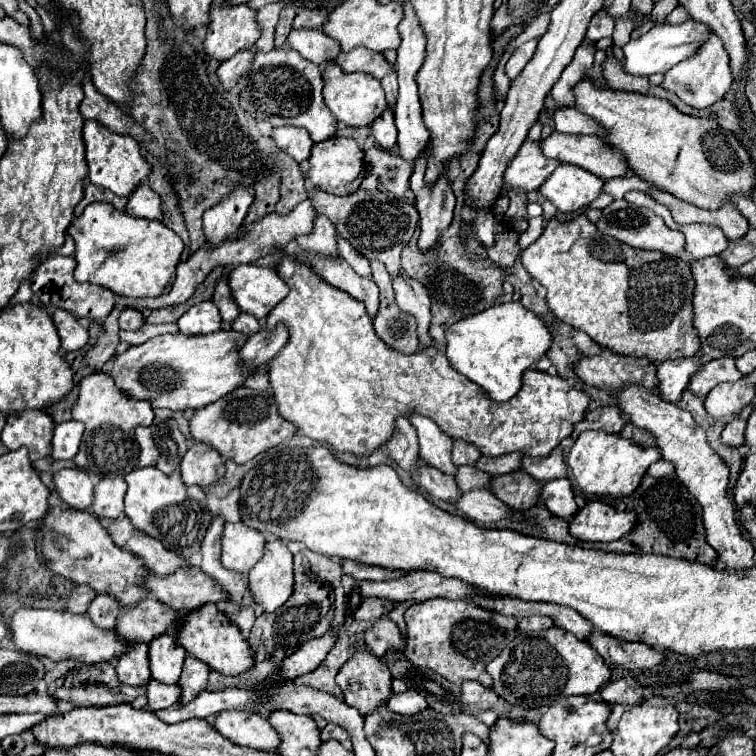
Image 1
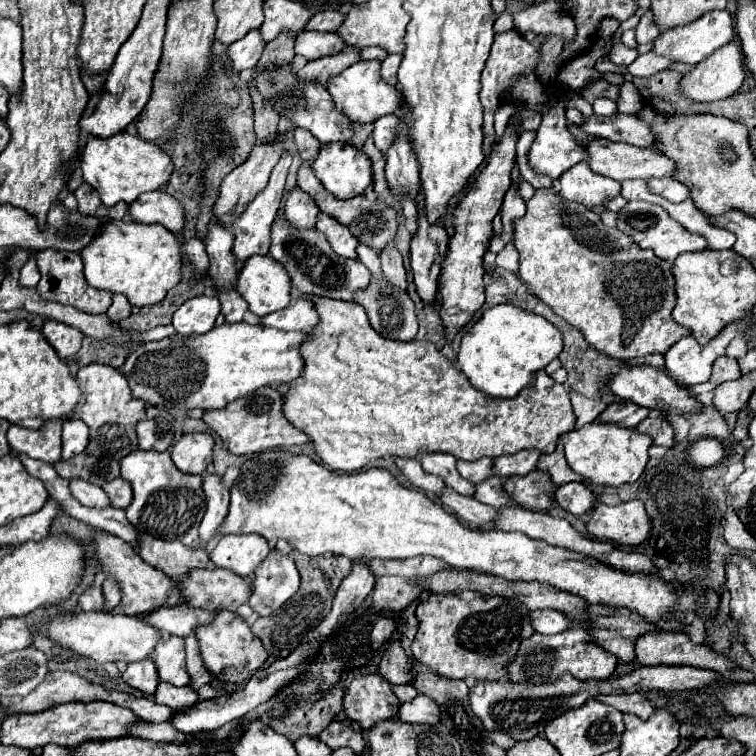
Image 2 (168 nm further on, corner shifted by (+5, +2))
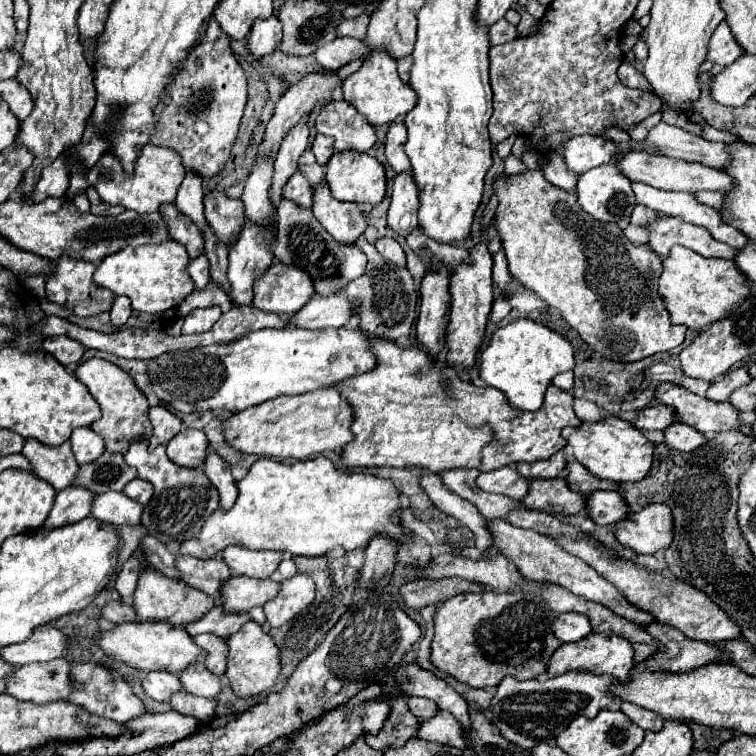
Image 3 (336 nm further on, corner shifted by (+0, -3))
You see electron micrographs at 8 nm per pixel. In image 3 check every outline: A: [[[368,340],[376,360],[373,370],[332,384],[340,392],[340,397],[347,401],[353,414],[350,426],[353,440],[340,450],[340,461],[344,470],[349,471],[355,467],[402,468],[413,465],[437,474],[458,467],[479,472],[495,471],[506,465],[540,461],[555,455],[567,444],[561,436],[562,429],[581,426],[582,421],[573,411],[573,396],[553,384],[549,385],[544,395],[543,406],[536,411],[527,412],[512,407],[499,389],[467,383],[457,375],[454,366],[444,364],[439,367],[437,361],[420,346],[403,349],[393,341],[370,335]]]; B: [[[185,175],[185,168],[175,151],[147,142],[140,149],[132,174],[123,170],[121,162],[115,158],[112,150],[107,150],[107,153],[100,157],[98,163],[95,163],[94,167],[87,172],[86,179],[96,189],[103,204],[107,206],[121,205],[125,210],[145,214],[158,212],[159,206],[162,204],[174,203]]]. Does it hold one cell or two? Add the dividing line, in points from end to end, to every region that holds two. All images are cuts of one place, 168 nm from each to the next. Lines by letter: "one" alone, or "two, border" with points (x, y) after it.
A: one
B: one

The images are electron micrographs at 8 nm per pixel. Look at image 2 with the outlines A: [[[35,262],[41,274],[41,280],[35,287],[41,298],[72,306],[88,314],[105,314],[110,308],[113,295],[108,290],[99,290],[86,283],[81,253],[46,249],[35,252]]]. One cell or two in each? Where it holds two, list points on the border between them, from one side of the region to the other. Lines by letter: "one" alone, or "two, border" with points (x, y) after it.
A: one

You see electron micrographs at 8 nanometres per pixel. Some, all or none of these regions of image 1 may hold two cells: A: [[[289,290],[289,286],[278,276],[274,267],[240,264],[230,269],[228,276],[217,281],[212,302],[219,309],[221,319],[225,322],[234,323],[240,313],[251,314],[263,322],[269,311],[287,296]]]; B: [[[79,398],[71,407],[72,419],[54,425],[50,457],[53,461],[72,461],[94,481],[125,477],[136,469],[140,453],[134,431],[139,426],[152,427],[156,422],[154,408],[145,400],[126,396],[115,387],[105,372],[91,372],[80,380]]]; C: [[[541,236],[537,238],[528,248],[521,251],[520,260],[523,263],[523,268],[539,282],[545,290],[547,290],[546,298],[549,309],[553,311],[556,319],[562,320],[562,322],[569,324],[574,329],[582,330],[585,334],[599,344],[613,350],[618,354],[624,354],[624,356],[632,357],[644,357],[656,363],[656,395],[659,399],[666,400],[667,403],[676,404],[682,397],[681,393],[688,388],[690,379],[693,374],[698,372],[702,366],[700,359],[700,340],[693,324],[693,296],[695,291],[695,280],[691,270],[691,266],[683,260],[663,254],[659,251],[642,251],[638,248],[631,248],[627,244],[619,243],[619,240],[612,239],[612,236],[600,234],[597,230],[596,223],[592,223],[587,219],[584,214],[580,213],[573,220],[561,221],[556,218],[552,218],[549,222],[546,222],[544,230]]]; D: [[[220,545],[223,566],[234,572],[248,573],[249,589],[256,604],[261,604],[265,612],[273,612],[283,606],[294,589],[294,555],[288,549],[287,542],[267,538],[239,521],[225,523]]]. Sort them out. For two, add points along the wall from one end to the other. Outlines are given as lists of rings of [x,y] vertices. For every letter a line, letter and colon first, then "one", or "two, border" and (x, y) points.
A: two, border (227, 276), (230, 296), (240, 312)
B: two, border (72, 419), (78, 420), (83, 424), (79, 447), (72, 460)
C: two, border (698, 354), (690, 357), (666, 359), (657, 364)
D: two, border (267, 538), (263, 544), (261, 557), (248, 572)

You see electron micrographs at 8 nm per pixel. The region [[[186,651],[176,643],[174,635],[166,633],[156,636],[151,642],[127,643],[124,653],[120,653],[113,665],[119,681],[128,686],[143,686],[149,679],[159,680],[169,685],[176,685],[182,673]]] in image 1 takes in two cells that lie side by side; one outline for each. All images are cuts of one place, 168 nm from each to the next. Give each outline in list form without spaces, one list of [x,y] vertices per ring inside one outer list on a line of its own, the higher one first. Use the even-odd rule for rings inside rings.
[[[166,633],[148,642],[148,663],[151,679],[176,685],[182,673],[186,651],[176,643],[174,635]]]
[[[127,643],[124,653],[113,662],[119,681],[128,686],[143,686],[151,679],[148,643]]]

